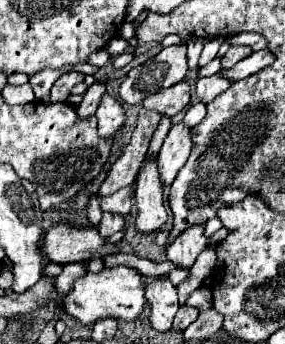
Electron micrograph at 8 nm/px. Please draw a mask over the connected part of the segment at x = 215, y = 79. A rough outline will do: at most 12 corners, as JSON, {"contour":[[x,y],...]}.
{"contour":[[205,77],[195,83],[195,97],[201,103],[211,103],[227,91],[231,81]]}

